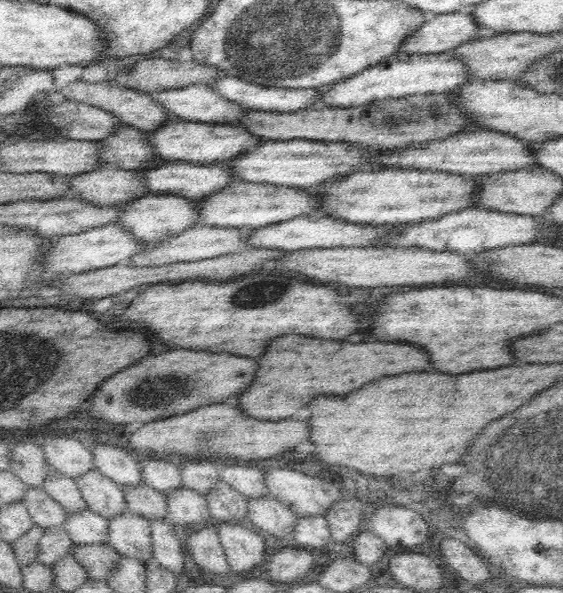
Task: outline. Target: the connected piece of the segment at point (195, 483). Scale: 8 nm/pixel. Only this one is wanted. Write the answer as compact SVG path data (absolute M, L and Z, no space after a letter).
M209 460L183 462L178 468L182 485L204 496L219 480L218 469L220 466Z

